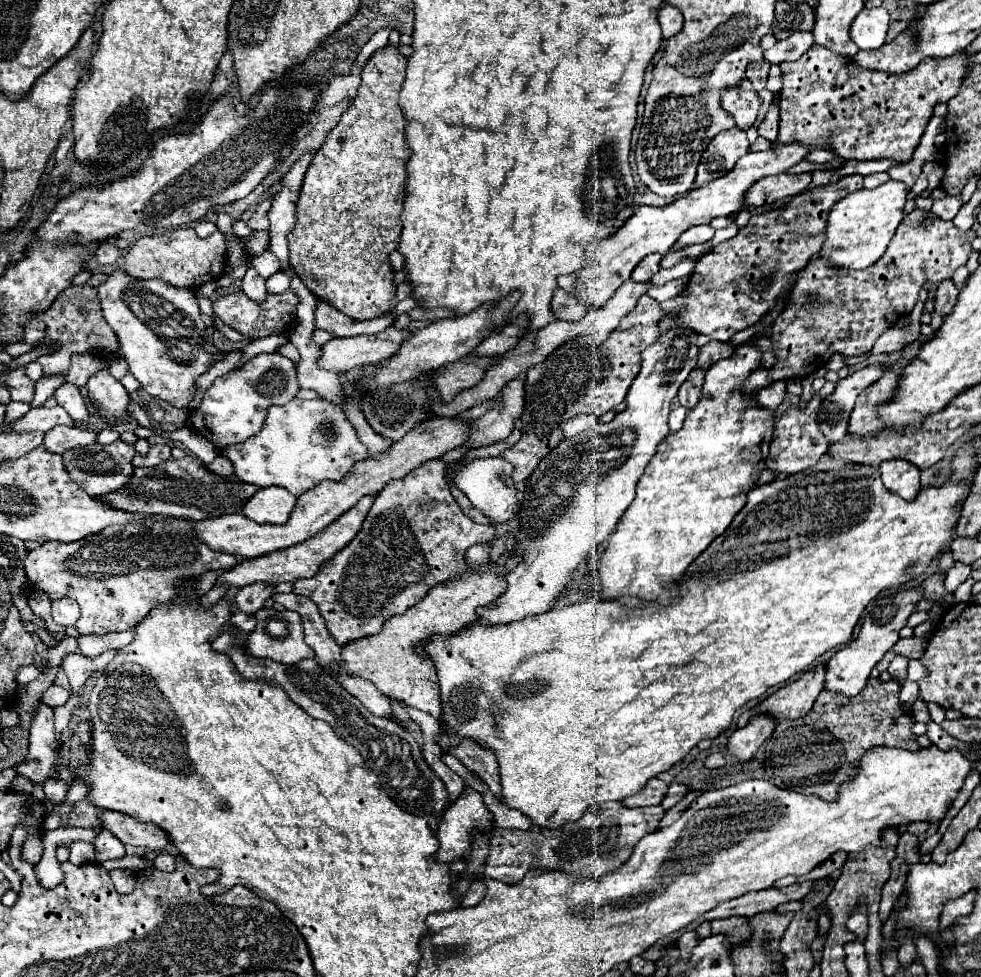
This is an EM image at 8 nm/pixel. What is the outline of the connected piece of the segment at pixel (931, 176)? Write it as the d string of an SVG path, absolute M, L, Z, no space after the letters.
M926 162L922 167L928 178L929 186L921 193L922 197L930 197L933 187L939 186L941 178L944 176L944 166L937 162Z

